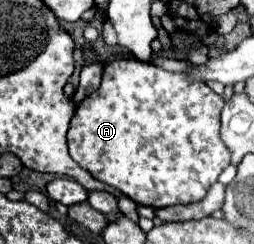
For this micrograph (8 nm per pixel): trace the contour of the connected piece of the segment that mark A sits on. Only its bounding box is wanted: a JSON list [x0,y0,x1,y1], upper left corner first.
[67,59,229,209]

